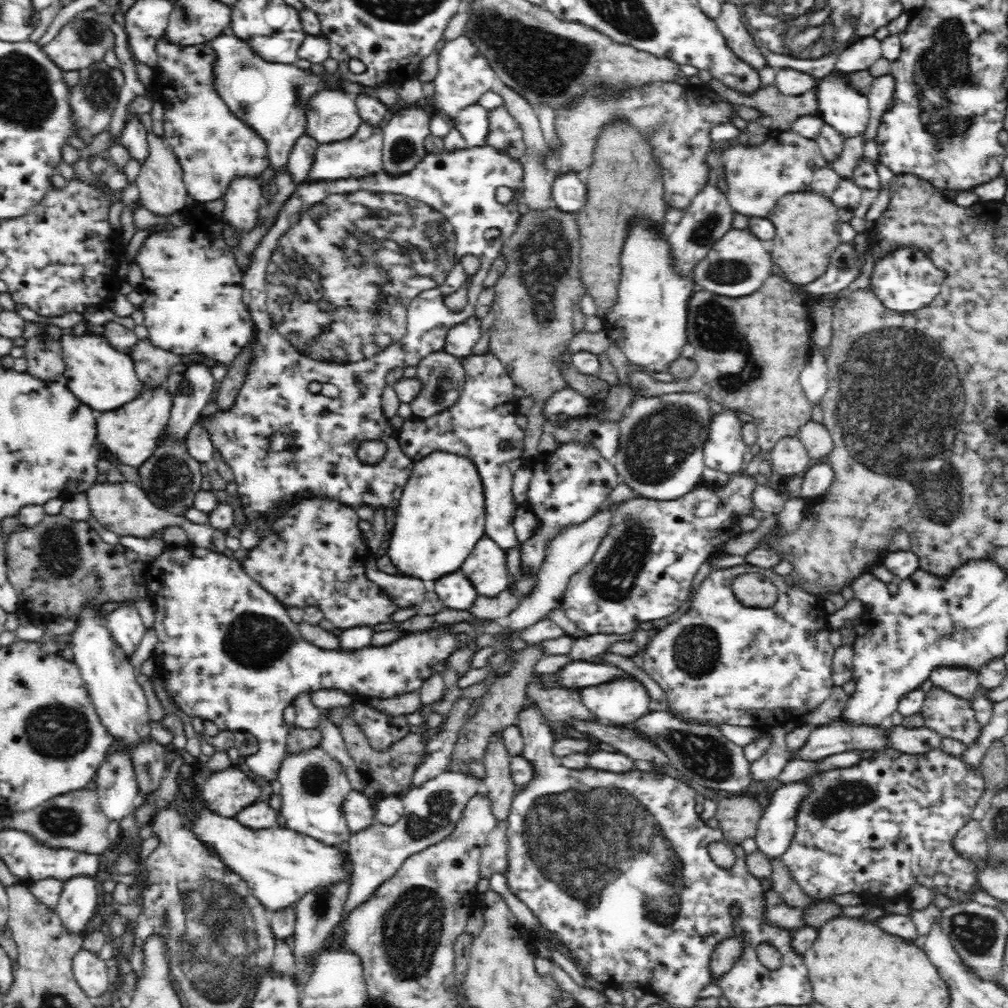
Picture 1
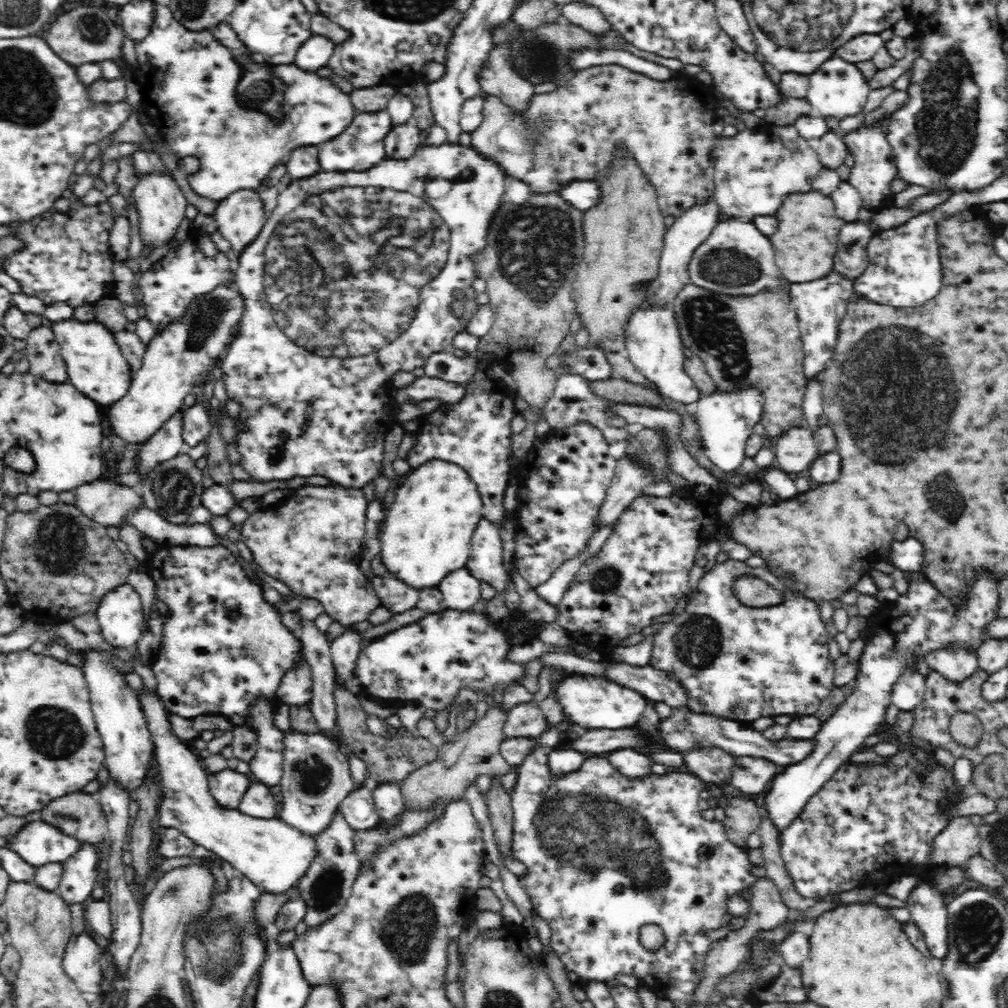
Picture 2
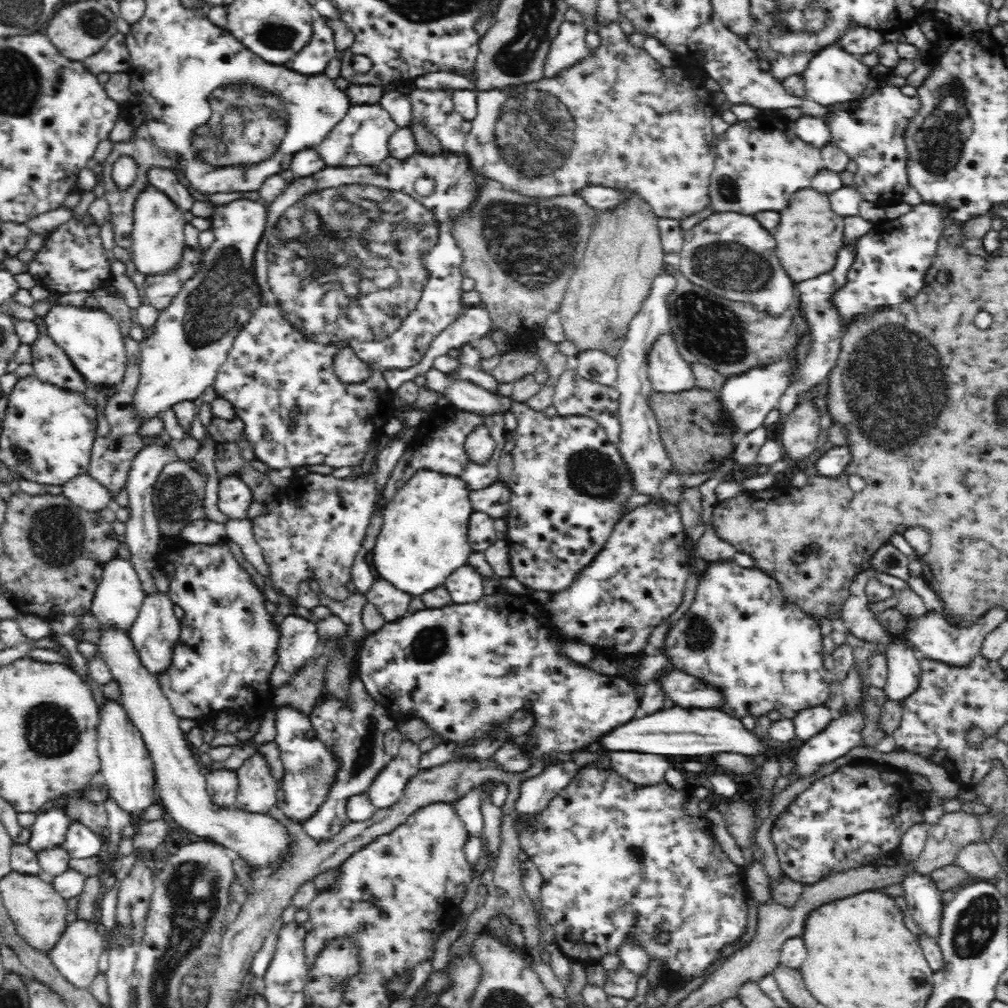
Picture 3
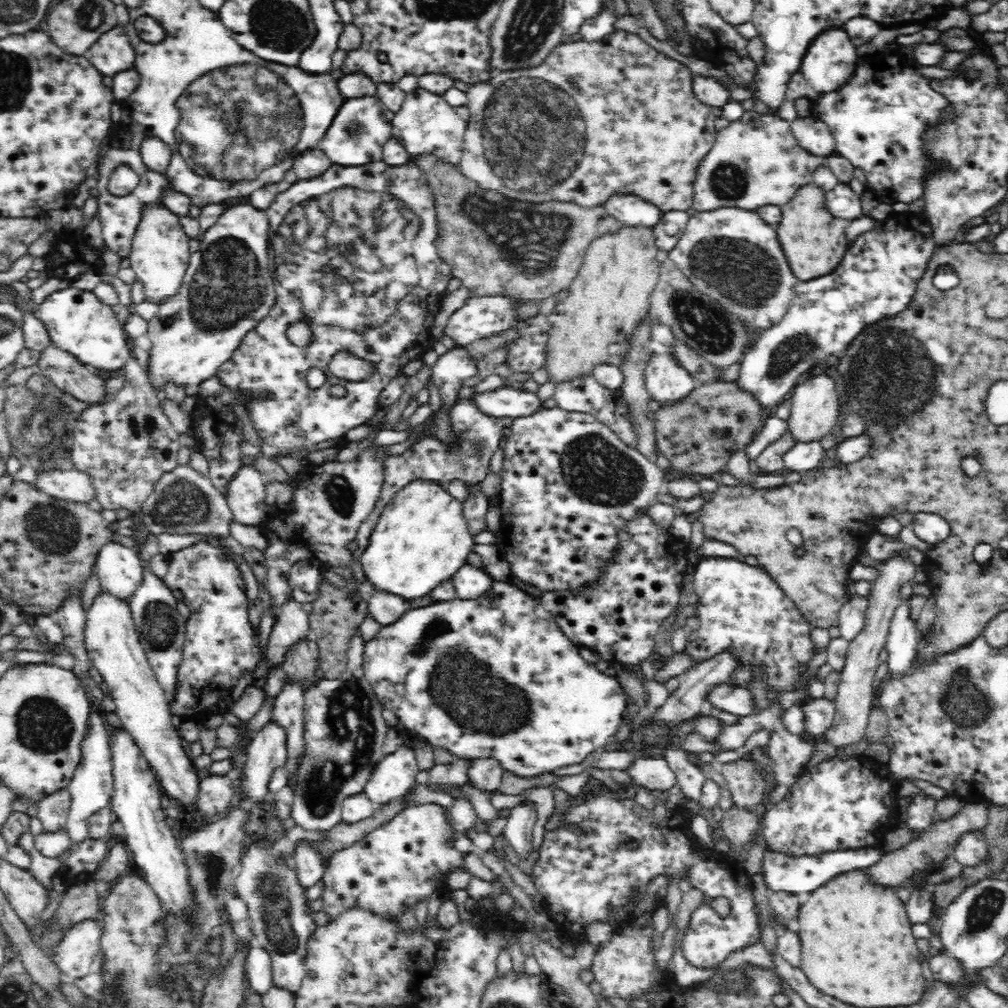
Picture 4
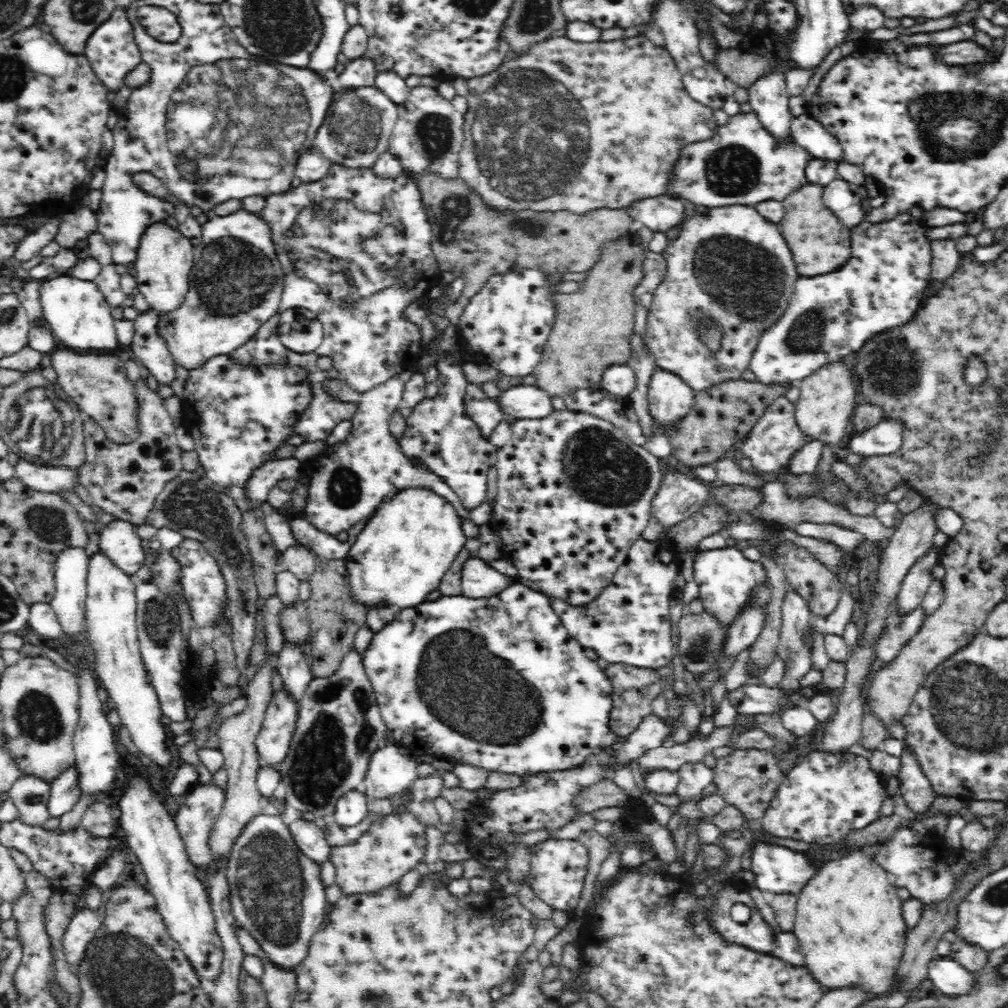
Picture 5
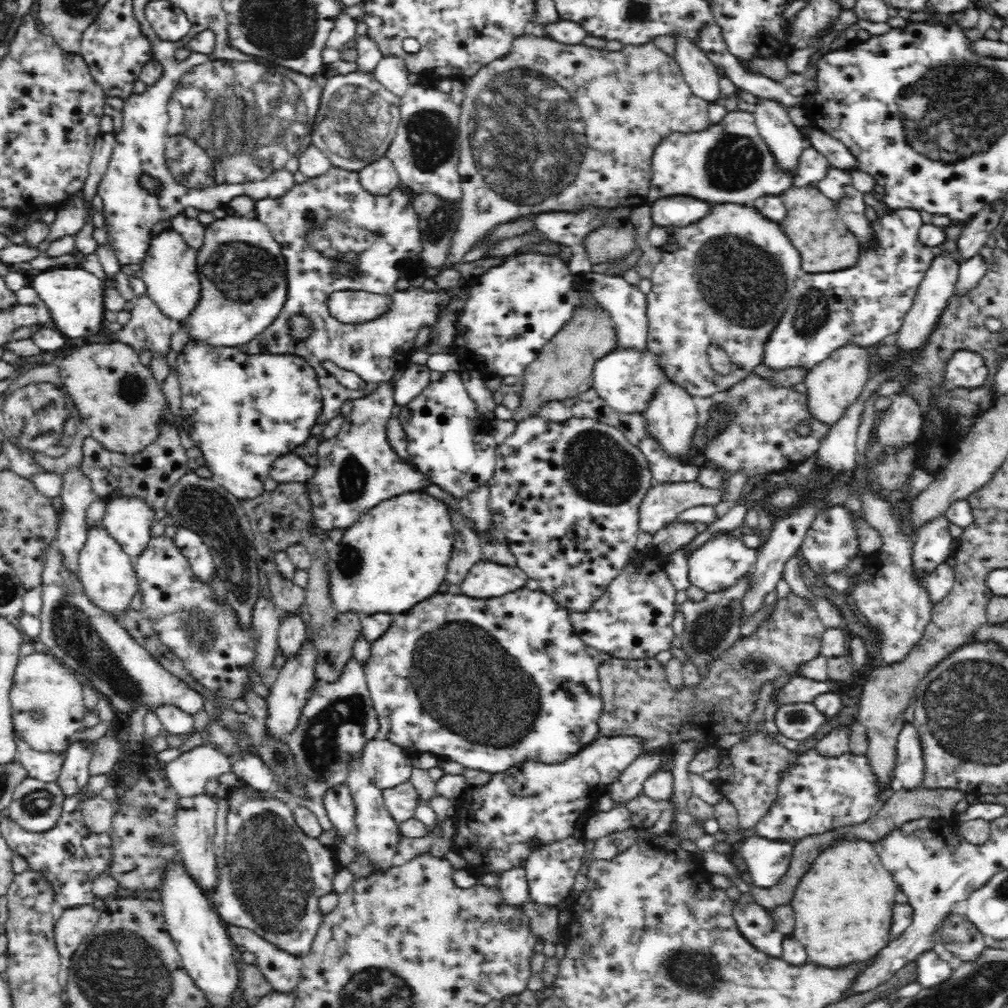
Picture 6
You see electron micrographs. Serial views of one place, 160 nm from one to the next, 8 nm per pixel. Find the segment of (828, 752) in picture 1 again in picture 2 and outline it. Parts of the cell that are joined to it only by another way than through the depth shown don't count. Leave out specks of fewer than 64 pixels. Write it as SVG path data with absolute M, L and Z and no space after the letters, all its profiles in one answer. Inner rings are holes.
M675 709L672 714L664 720L657 722L655 728L655 740L662 747L666 747L668 751L684 755L693 751L704 751L706 748L718 748L732 755L732 757L750 756L754 758L763 758L773 762L779 769L785 765L800 762L810 754L814 740L798 740L798 739L782 739L774 741L774 739L766 738L762 731L753 729L750 724L741 723L736 719L729 719L706 711L695 711Z

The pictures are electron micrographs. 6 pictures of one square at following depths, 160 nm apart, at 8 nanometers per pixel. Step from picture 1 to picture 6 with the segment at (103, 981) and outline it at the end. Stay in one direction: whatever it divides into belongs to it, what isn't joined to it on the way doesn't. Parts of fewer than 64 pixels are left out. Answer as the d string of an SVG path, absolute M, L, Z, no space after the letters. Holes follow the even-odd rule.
M92 903L60 909L53 926L53 937L60 956L72 958L85 936L93 932L98 919L99 912Z

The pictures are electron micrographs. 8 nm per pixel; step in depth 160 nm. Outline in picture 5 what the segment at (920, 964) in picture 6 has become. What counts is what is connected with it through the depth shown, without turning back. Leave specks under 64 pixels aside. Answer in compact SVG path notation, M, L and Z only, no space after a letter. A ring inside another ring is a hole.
M938 957L927 966L930 989L944 994L969 993L973 987L973 973L949 957Z

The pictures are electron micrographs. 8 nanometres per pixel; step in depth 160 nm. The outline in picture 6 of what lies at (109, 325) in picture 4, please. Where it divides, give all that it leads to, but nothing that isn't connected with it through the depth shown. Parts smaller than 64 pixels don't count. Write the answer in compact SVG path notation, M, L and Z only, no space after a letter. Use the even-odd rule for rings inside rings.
M52 268L33 276L29 283L39 294L41 301L50 308L56 330L68 337L71 342L103 332L105 287L104 282L92 272L84 268Z

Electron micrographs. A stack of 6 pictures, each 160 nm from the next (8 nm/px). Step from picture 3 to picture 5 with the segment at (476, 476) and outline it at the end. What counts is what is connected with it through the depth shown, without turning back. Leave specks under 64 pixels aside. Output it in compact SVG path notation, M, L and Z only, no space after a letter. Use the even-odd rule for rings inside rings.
M474 382L467 384L465 408L465 414L474 419L474 422L480 427L482 435L488 438L494 427L502 420L504 413L499 402L490 399L490 396L487 396L486 392L482 390L481 384L474 384ZM294 515L289 520L293 535L298 543L307 546L307 548L323 560L342 559L350 546L352 546L355 536L363 527L365 521L354 524L349 530L349 538L347 542L340 542L336 539L336 535L332 535L324 530L318 529L312 521L304 518L304 516Z

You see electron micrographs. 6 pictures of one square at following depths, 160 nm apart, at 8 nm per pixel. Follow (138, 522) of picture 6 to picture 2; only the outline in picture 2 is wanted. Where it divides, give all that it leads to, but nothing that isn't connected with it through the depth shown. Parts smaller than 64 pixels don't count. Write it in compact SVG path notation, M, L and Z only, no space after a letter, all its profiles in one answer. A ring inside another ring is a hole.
M120 583L106 591L96 607L94 613L104 640L114 647L135 644L144 626L144 606L140 594L130 584Z

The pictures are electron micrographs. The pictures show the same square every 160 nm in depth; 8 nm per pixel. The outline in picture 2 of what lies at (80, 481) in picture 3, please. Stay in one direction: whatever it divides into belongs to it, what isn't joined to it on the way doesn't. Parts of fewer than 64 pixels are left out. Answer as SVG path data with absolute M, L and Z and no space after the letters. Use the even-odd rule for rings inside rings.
M98 478L73 488L74 504L87 516L102 525L128 526L124 517L143 506L136 488L120 486L115 481Z

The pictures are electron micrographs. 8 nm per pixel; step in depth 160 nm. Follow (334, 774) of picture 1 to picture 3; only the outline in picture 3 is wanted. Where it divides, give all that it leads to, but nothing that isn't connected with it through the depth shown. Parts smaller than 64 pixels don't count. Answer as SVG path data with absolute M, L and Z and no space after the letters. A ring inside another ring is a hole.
M284 705L276 708L274 714L274 726L276 726L275 744L280 753L285 774L282 778L282 790L284 790L284 802L278 803L278 807L288 818L302 824L325 799L332 778L338 770L338 762L334 760L334 755L328 748L322 745L315 737L314 729L311 728L309 716L302 713L300 709L292 705Z

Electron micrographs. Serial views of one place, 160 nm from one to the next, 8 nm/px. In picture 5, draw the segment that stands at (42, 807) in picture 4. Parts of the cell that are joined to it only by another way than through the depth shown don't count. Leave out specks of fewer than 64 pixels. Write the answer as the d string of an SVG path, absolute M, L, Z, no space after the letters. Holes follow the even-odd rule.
M74 764L68 766L64 772L60 772L60 776L51 780L49 784L52 792L49 804L51 817L60 819L75 806L76 801L83 794L81 775Z

